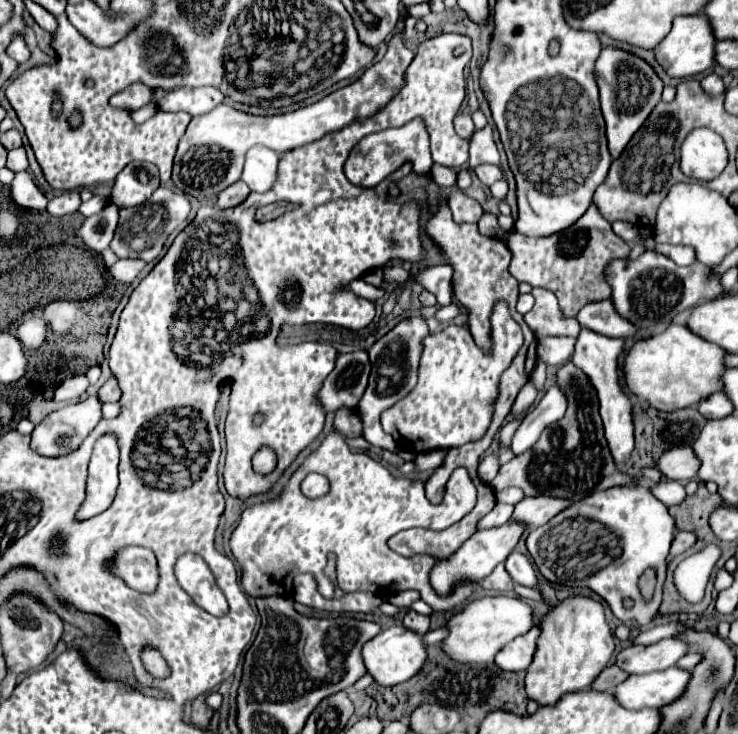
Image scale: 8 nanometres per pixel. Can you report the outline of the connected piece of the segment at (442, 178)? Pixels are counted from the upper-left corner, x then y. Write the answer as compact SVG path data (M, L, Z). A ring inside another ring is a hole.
M434 163L431 174L434 182L441 187L452 187L457 183L457 173L451 168Z

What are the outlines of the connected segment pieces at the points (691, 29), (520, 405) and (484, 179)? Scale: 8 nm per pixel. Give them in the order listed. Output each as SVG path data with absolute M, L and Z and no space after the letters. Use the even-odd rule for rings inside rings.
M702 14L694 16L678 16L672 24L672 30L668 36L654 48L658 62L664 66L664 70L674 78L688 78L696 76L716 64L714 60L714 48L716 40L710 36L710 24L706 24L706 18Z
M524 384L524 388L520 390L520 394L518 394L518 398L516 398L516 402L514 402L514 414L518 416L518 414L522 414L524 410L528 410L532 404L534 404L534 400L536 400L536 388L534 388L534 384Z
M482 164L482 166L476 166L474 168L474 172L476 172L476 176L480 178L480 182L484 184L484 186L492 186L494 182L498 182L498 180L502 180L504 178L504 172L502 172L502 168L500 166L490 166L490 164Z

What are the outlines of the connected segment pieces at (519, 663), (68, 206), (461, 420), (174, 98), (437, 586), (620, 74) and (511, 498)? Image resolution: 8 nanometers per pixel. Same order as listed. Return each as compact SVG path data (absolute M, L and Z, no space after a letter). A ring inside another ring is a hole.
M534 626L530 632L514 638L508 642L498 654L496 654L496 664L502 670L526 670L530 666L530 660L534 658L536 652L536 642L540 636L540 626Z
M66 190L58 196L54 196L50 202L48 202L48 214L52 216L66 216L66 214L72 214L72 212L78 212L82 200L80 200L80 194L78 190Z
M497 302L490 316L492 352L484 354L464 326L448 326L424 340L418 386L390 408L390 432L402 450L414 454L436 448L456 448L478 440L492 418L492 402L498 396L500 374L510 366L522 346L522 330L512 320L506 302Z
M202 86L202 88L176 88L166 92L158 100L158 106L162 112L188 112L192 116L206 114L214 110L218 104L224 102L224 94L214 86Z
M506 522L496 528L486 528L486 530L474 532L474 536L470 536L470 540L466 540L466 544L462 544L462 548L458 548L458 552L454 552L454 556L450 556L448 562L444 560L434 566L434 570L430 574L432 588L438 594L448 594L458 580L474 580L474 582L484 580L500 562L506 560L506 556L514 550L514 546L518 544L524 530L526 528L522 528L522 524Z
M616 46L602 48L596 60L596 82L600 88L600 104L606 120L606 136L612 158L618 158L624 146L630 142L634 132L644 124L646 116L650 116L652 108L660 102L664 82L656 74L656 70L640 56L632 52L624 52Z
M504 489L496 494L496 500L504 504L518 504L524 498L524 492L520 489Z

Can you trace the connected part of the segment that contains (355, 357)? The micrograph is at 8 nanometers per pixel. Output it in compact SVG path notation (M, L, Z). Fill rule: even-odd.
M364 350L338 354L334 370L324 380L318 400L326 412L336 412L342 406L354 408L362 398L370 376L370 360Z

